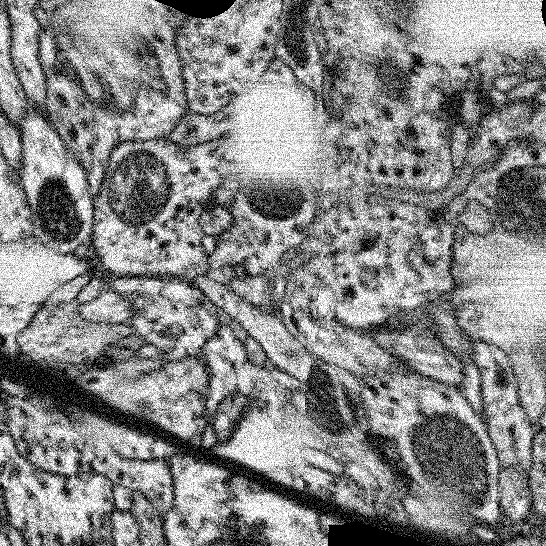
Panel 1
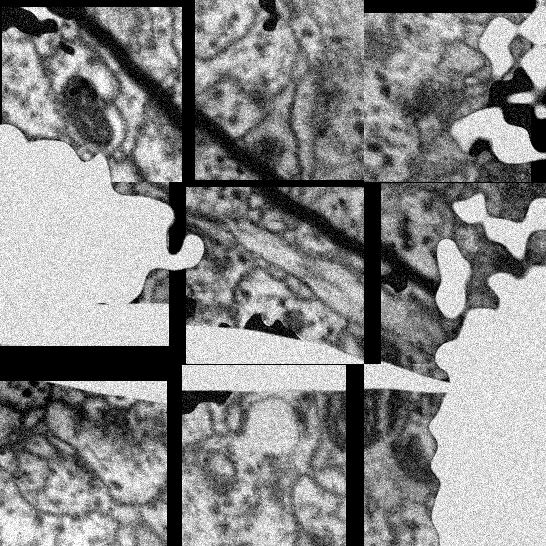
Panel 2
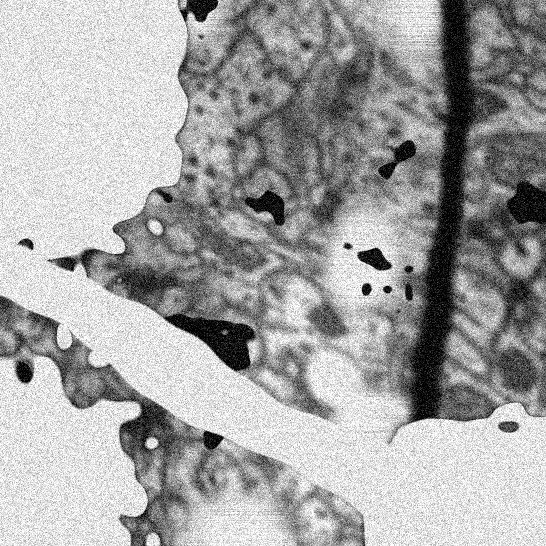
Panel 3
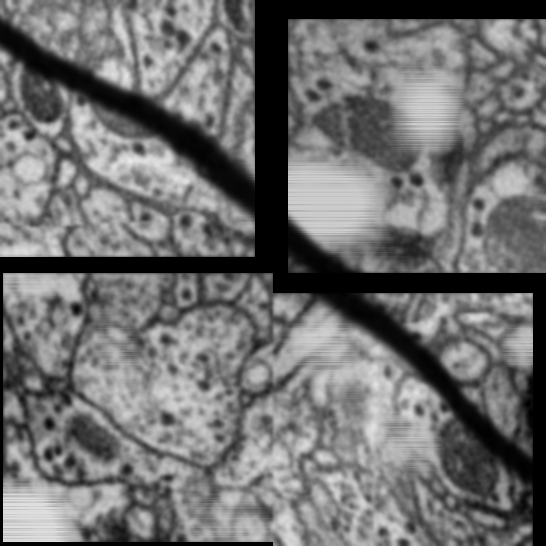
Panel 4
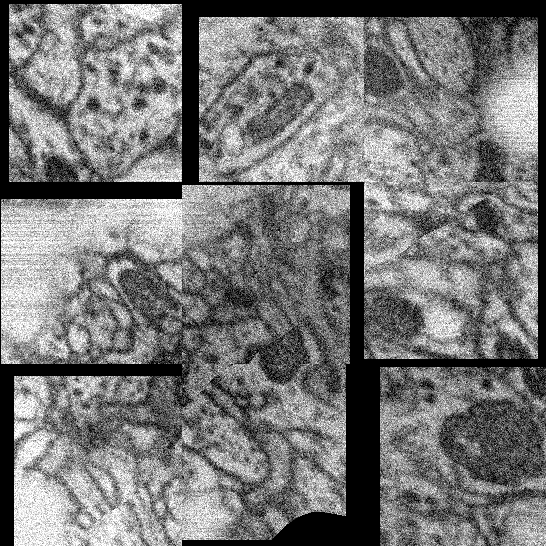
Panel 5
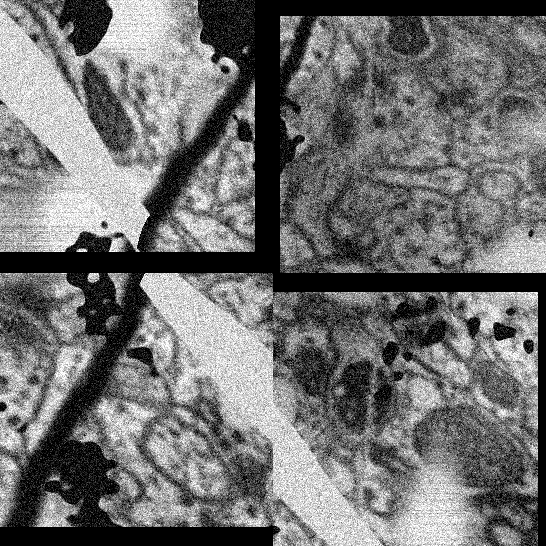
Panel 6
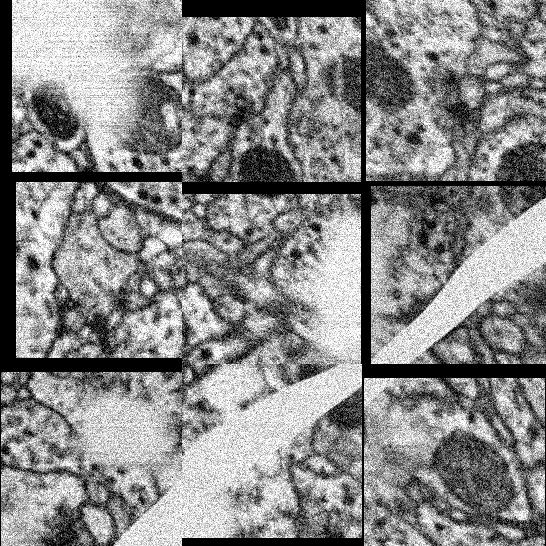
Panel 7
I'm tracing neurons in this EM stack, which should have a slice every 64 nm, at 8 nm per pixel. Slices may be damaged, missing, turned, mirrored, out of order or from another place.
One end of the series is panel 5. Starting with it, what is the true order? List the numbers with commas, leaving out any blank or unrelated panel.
5, 6, 3, 2, 1, 7, 4

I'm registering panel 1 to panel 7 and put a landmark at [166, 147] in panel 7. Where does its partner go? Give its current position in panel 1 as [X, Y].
[157, 214]

